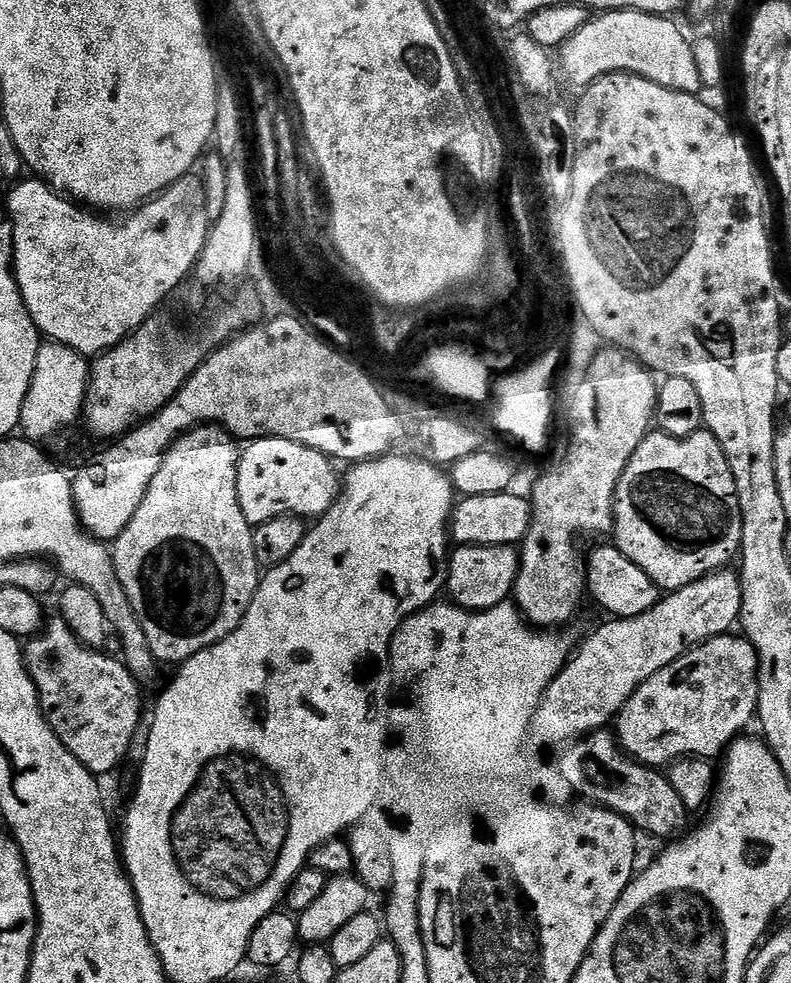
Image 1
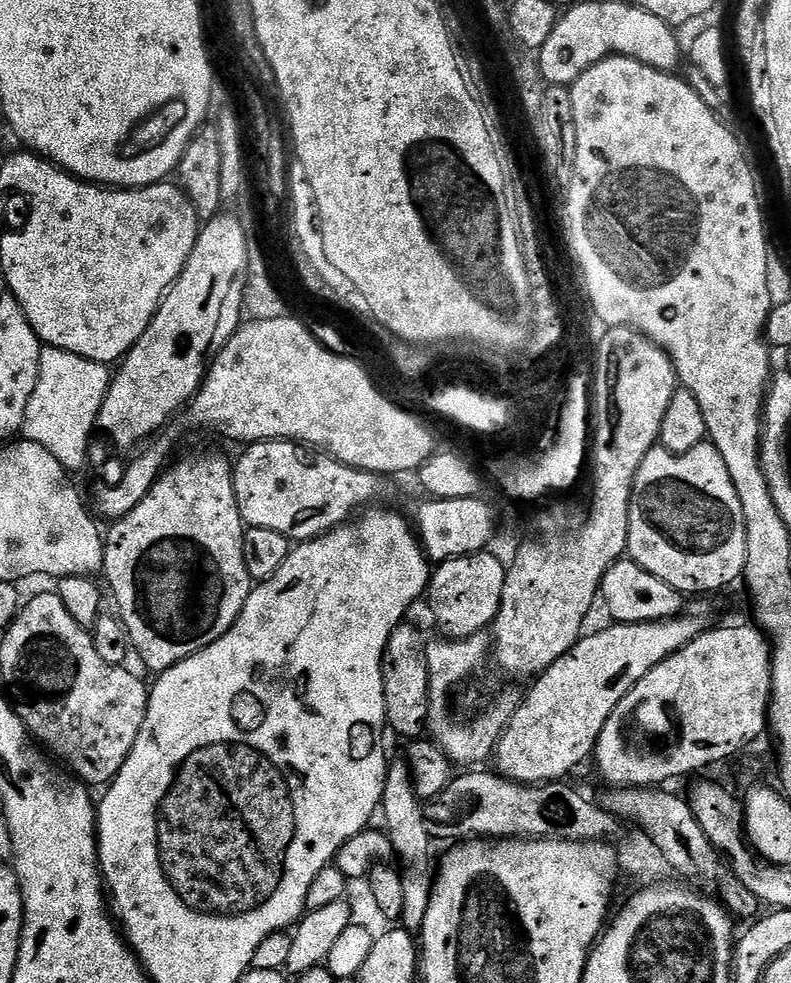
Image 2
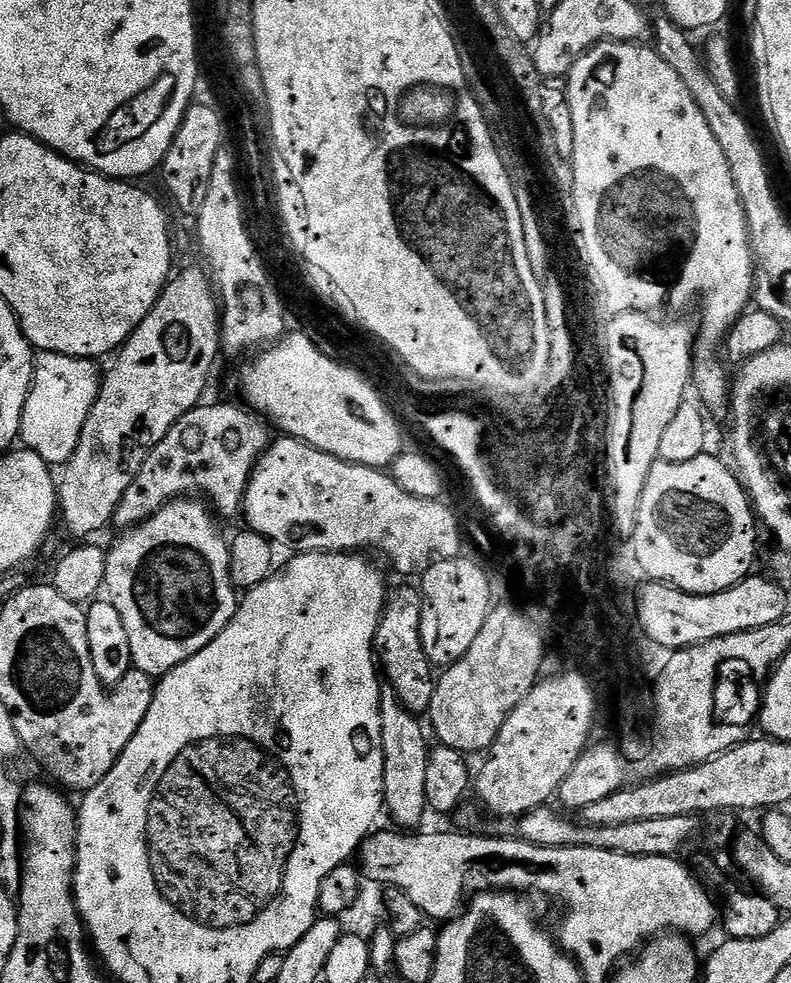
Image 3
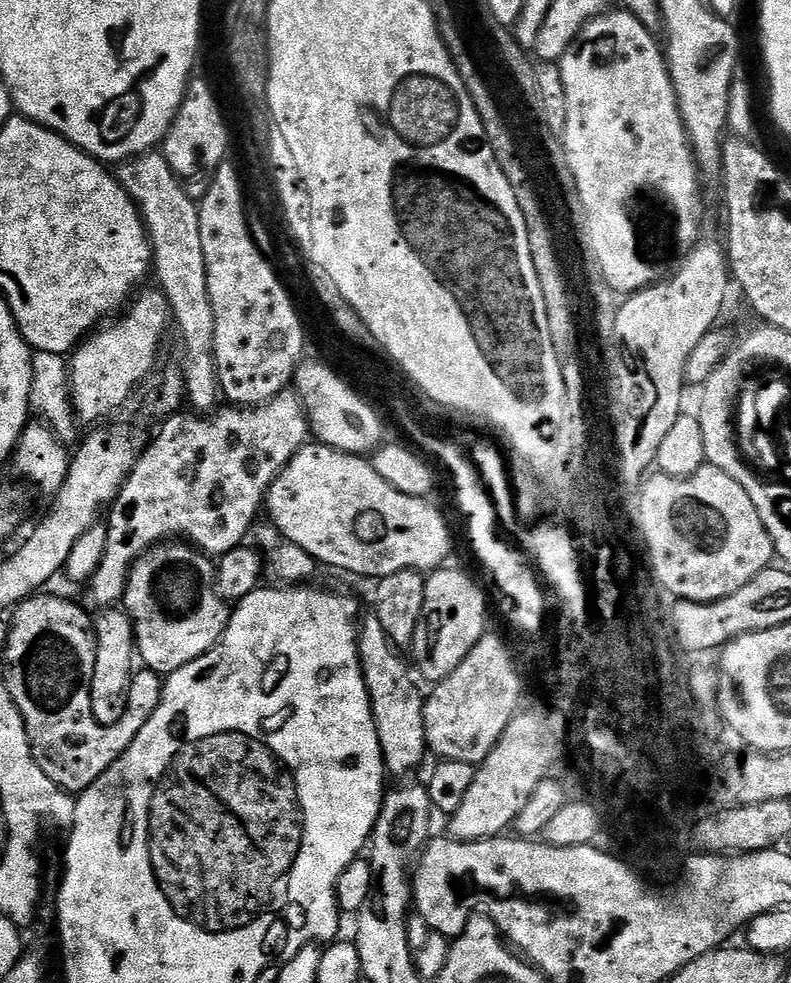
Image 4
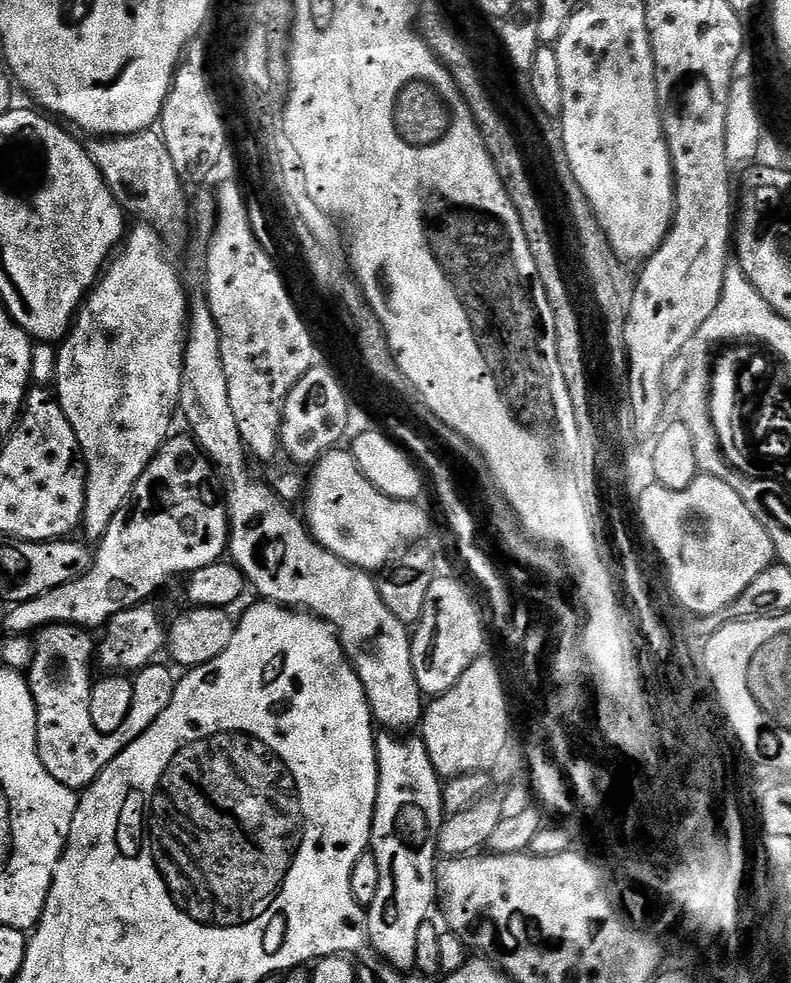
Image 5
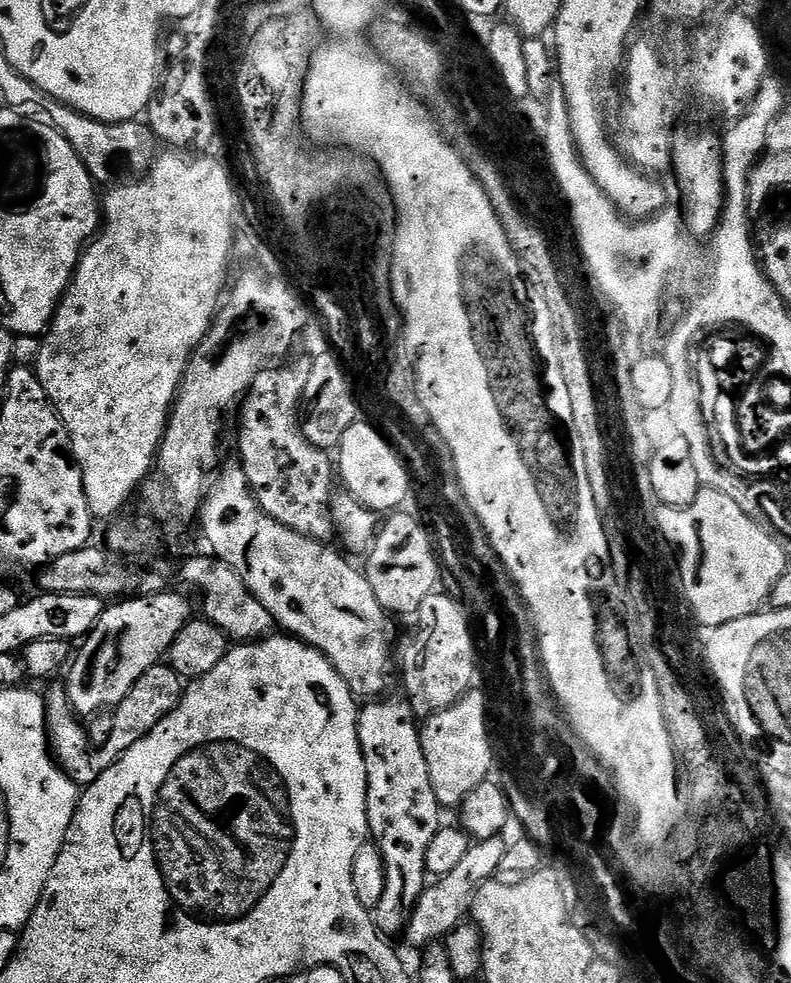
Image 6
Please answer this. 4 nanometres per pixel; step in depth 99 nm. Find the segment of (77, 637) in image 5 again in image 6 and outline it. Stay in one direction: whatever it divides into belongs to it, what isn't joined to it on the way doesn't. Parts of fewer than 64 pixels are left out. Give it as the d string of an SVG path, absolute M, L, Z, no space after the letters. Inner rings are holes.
M167 663L156 664L138 682L132 685L128 696L119 704L114 712L113 733L104 748L92 748L88 741L85 725L78 719L68 701L67 690L63 683L58 682L44 696L44 721L48 723L48 747L53 760L60 769L78 786L92 784L110 767L134 742L146 736L166 714L170 714L180 704L180 695L184 693L185 681Z

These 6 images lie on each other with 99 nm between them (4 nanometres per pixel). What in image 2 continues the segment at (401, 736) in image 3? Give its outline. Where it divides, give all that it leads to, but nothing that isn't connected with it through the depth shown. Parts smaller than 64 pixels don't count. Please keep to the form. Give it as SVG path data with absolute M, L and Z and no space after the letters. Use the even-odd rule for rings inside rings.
M393 759L388 765L388 777L384 783L384 793L380 799L379 811L384 812L384 824L388 841L392 844L393 853L400 856L402 865L402 914L400 920L403 927L409 932L419 933L420 927L426 922L426 910L430 910L430 898L434 883L434 864L428 859L432 856L434 841L428 835L426 822L424 821L424 809L422 801L416 797L416 791L412 785L412 775L408 769L407 759Z

